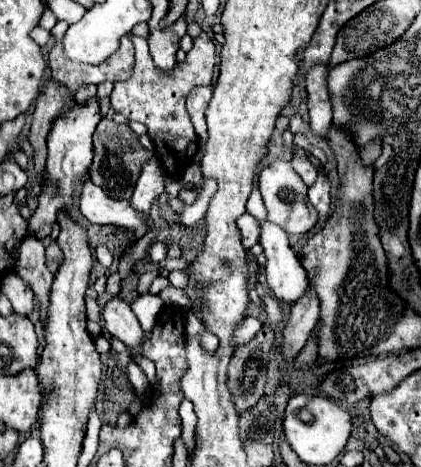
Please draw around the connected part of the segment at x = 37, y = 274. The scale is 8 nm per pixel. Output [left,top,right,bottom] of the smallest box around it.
[16,235,54,311]

